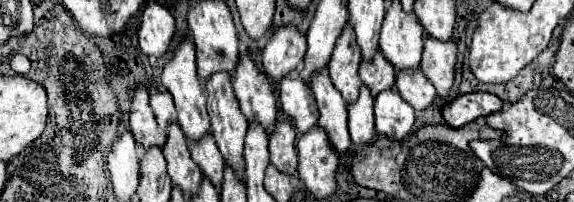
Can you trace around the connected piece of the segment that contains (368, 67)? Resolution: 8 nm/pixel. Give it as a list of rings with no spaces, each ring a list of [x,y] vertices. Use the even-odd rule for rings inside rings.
[[[378,51],[378,55],[374,55],[374,59],[370,59],[370,63],[366,63],[362,59],[360,79],[364,85],[368,85],[372,95],[378,95],[380,91],[394,87],[396,71],[394,71],[394,67],[390,67],[390,63],[386,63],[386,57]]]

